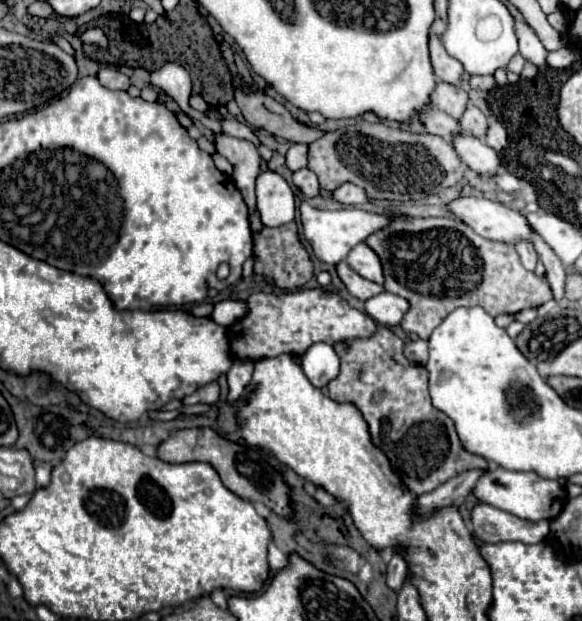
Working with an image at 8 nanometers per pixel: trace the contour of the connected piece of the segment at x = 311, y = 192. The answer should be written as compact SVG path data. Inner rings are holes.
M299 169L293 173L293 183L295 187L305 195L305 197L317 197L319 195L319 183L317 183L317 175L309 169Z

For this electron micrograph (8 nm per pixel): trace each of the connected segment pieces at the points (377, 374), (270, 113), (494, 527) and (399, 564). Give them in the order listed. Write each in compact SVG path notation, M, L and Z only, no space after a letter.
M379 327L377 335L371 335L369 339L341 341L341 343L335 343L333 349L341 359L341 367L339 367L339 375L327 383L329 397L333 401L351 401L353 405L359 407L365 421L369 423L369 433L373 443L389 457L393 471L403 479L403 483L411 493L423 495L443 485L455 473L477 469L477 467L483 467L483 469L489 467L483 457L473 455L461 447L453 421L443 411L437 411L431 405L431 397L427 391L429 373L425 371L425 367L413 365L405 359L403 341L395 333L391 333L387 327Z
M241 75L237 79L249 91L243 89L243 87L233 87L235 101L237 101L245 121L253 129L261 127L261 129L267 129L269 133L273 133L279 139L287 139L291 143L307 143L307 145L323 135L323 131L295 121L291 117L291 113L281 103L277 103L275 99L271 99L263 91L253 91L247 83L243 83Z
M477 503L471 509L471 523L473 523L473 537L483 543L501 543L501 541L539 543L549 535L547 519L527 523L527 520L485 503Z
M393 553L389 565L387 565L387 585L393 589L393 591L399 591L403 587L407 579L407 563L405 559L401 557L401 553Z

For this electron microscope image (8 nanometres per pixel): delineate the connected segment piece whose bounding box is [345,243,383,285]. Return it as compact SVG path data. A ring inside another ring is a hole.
M359 243L357 247L353 247L353 251L349 251L349 255L345 257L345 261L361 277L365 277L365 279L369 279L373 283L379 283L379 285L383 283L381 261L377 259L377 255L365 243Z

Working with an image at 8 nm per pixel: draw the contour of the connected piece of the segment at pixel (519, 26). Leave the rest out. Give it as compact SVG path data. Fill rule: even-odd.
M509 7L511 15L515 17L515 31L517 31L517 39L519 39L519 53L535 63L537 67L545 65L545 57L547 57L547 49L541 45L541 41L537 39L537 35L533 33L533 29L523 21L523 17L517 13L517 9Z

